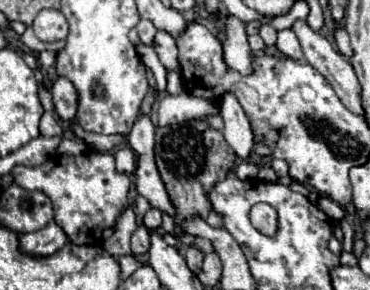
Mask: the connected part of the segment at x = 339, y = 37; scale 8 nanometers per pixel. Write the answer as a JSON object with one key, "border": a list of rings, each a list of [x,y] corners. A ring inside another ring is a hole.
{"border":[[[336,27],[336,43],[338,43],[338,49],[340,49],[342,55],[346,55],[346,57],[352,55],[350,39],[348,39],[348,35],[346,35],[346,31],[342,27]]]}

